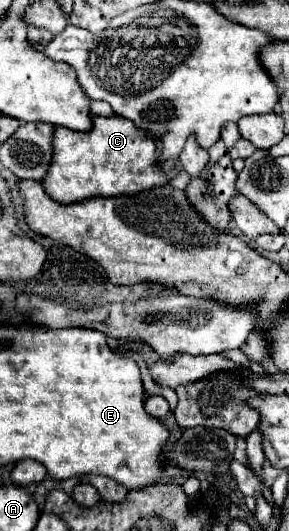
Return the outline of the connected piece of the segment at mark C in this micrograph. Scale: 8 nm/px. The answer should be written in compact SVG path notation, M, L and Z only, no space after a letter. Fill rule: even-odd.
M91 115L91 129L87 133L55 127L53 131L53 159L43 177L45 193L59 203L77 203L89 197L115 197L145 191L167 183L163 169L157 165L159 141L143 135L129 119L113 115Z

